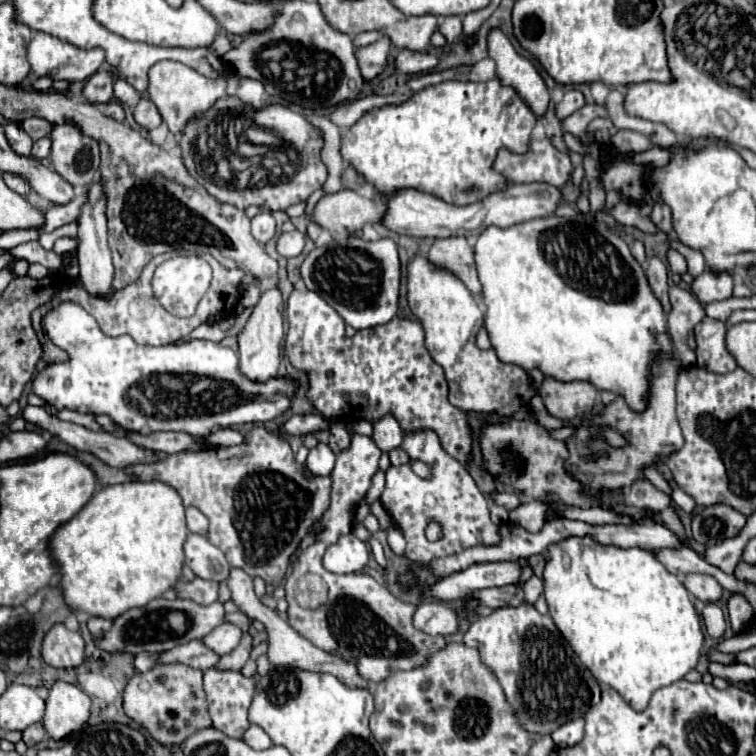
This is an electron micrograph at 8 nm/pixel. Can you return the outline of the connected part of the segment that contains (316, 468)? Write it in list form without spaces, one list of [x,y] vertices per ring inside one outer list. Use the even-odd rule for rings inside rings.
[[[319,442],[315,448],[309,450],[307,470],[309,470],[311,474],[327,476],[327,474],[331,474],[333,464],[335,464],[335,454],[333,454],[333,450],[331,450],[327,444],[321,444],[321,442]]]

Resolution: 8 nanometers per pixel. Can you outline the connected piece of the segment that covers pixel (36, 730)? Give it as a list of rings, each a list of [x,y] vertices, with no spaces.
[[[33,724],[33,726],[29,726],[27,730],[23,730],[23,742],[25,742],[27,746],[39,744],[43,738],[45,738],[45,728],[43,728],[43,724]]]

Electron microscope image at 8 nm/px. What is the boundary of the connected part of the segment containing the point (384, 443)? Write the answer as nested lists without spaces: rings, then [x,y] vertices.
[[[385,414],[383,418],[375,420],[375,422],[373,422],[373,434],[371,434],[371,440],[373,440],[383,452],[389,452],[389,450],[401,446],[403,430],[401,430],[399,422],[395,420],[395,416]]]

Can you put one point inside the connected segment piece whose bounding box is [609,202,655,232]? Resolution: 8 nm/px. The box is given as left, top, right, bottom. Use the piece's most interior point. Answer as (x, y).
(627, 213)

